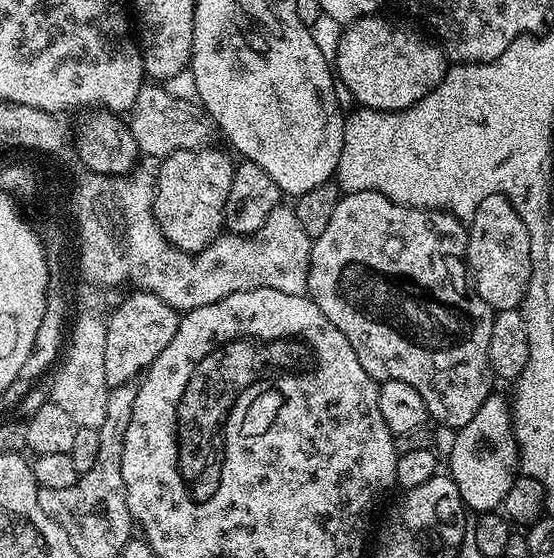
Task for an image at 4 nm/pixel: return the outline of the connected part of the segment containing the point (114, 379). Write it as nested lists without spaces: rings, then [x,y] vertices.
[[[141,291],[131,292],[131,297],[126,297],[114,310],[111,311],[110,317],[105,318],[106,323],[106,342],[104,343],[104,375],[106,376],[107,386],[126,385],[134,376],[145,374],[150,365],[172,343],[172,335],[176,335],[178,323],[180,320],[179,310],[168,307],[156,295],[144,293]]]

